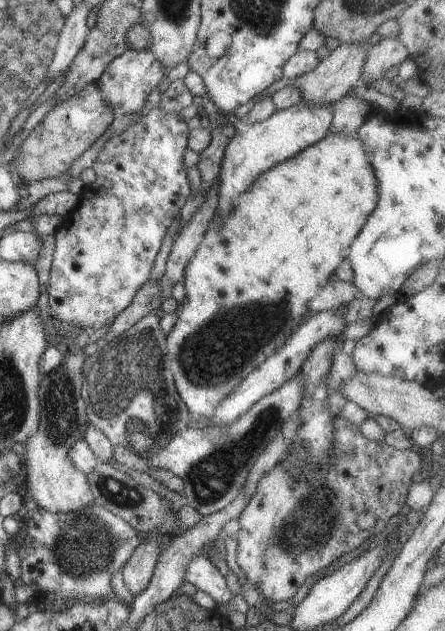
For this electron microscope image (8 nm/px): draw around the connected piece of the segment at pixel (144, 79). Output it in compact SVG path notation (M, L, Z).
M125 48L121 55L118 55L107 64L107 67L96 79L95 84L98 85L98 90L106 104L115 113L125 115L126 113L137 112L146 103L147 95L161 82L168 70L161 65L157 56L153 55L151 51Z

